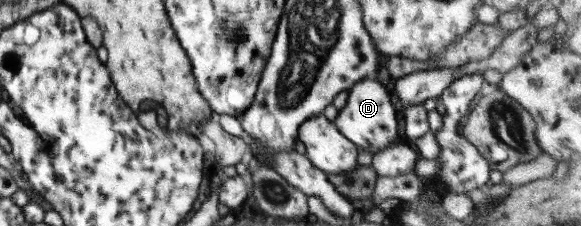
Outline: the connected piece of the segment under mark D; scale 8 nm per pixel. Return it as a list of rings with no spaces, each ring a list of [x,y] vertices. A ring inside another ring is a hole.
[[[380,77],[356,82],[347,91],[346,104],[334,118],[336,129],[359,150],[376,153],[390,144],[404,142],[401,131],[401,117],[386,81]]]

